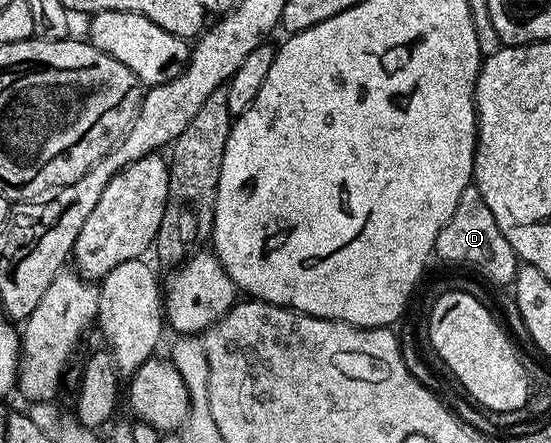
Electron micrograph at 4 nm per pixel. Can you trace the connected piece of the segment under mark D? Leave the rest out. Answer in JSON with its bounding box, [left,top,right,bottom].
[434,186,519,285]

